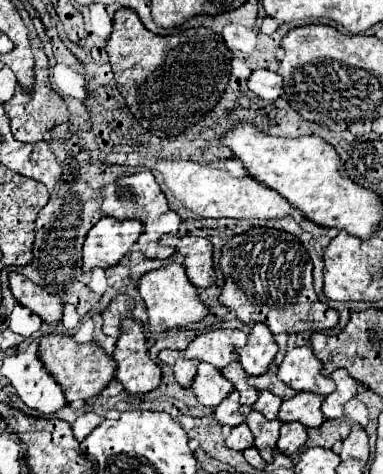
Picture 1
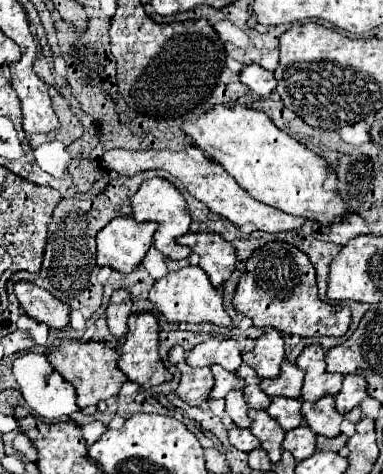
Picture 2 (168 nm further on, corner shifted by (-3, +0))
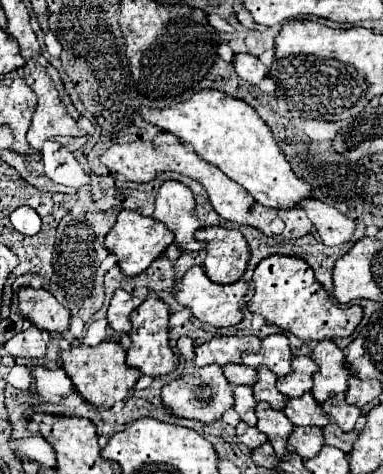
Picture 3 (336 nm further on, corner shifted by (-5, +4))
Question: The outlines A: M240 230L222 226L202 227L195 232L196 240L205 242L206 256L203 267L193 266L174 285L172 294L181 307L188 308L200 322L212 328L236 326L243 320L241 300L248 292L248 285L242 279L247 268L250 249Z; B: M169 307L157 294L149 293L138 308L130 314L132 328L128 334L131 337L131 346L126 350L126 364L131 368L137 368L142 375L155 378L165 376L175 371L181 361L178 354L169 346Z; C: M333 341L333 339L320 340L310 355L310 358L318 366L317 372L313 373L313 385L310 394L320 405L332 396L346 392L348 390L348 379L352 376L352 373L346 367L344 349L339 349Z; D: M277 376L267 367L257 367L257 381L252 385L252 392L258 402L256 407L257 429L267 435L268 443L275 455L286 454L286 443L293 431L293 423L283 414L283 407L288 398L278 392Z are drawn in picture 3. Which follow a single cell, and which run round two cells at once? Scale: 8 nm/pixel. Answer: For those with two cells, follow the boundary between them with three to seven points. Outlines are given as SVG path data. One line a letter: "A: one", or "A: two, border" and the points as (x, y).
A: two, border (203, 266), (206, 275), (219, 284), (231, 283), (239, 278), (241, 279)
B: one
C: one
D: two, border (258, 403), (262, 401), (268, 403), (274, 409), (282, 411)

